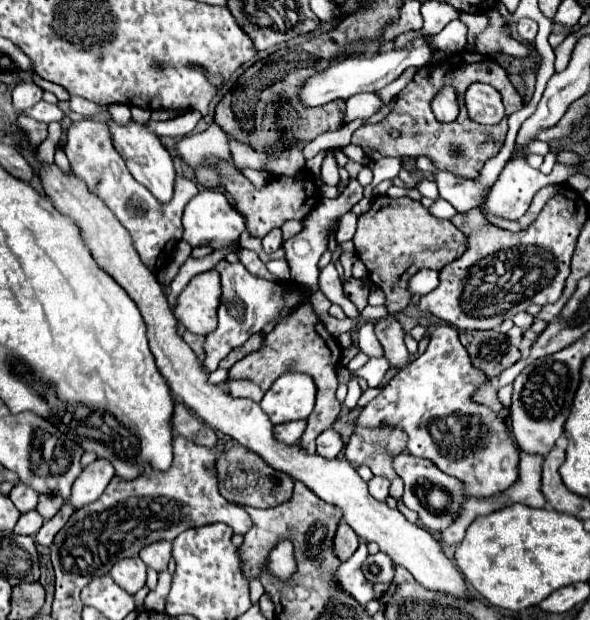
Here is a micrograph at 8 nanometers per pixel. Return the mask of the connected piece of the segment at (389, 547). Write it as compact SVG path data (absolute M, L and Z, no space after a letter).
M38 161L38 177L42 181L46 197L54 203L54 207L72 217L82 233L86 245L92 249L92 257L98 259L98 265L114 277L114 281L132 297L132 301L138 305L146 325L148 325L148 341L150 351L156 359L156 367L166 379L172 393L188 405L190 411L194 411L206 425L210 425L216 431L222 431L224 435L238 441L242 447L250 449L252 453L260 455L270 467L290 475L294 481L304 483L312 493L318 493L318 497L342 511L344 521L356 531L358 537L366 541L378 543L380 551L390 555L396 565L406 567L420 585L434 591L446 591L454 593L456 597L470 597L466 589L466 581L462 573L456 569L456 565L444 555L442 547L438 547L438 541L416 523L410 523L398 509L390 509L386 503L376 501L368 489L366 483L356 473L356 467L348 463L342 457L326 459L318 453L308 453L300 445L286 445L274 437L274 425L262 411L262 407L250 399L236 399L232 397L224 387L210 385L208 373L204 371L202 363L198 361L196 353L190 349L190 345L178 335L178 321L170 311L168 299L156 281L156 273L150 271L138 251L132 245L130 233L118 223L114 213L102 203L100 197L90 193L86 183L78 179L72 171L62 171L56 163L44 165Z

